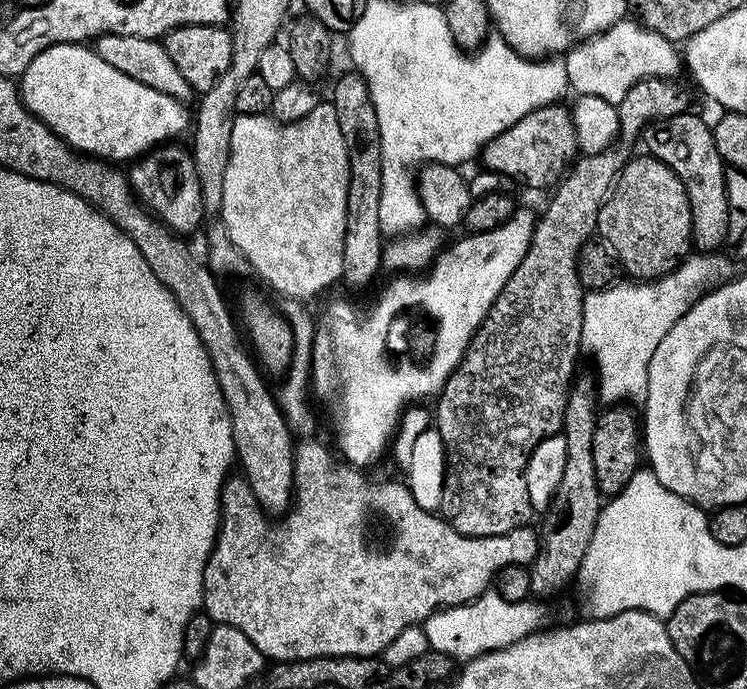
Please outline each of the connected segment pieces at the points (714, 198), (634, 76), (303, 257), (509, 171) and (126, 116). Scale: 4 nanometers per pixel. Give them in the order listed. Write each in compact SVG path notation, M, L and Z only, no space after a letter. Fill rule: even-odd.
M691 111L678 114L674 118L654 120L642 133L642 144L647 151L657 156L686 186L686 198L690 202L690 222L692 223L692 247L700 254L716 254L723 244L729 243L728 227L730 214L726 206L726 178L724 159L714 146L709 121L700 116L692 116Z
M632 18L619 20L605 32L568 49L563 62L573 93L581 96L594 94L594 98L606 98L606 102L615 105L626 98L626 90L630 90L634 82L651 76L672 78L682 68L682 56L677 45Z
M321 102L306 114L306 118L298 118L298 122L281 124L271 115L241 116L237 115L233 122L230 137L230 158L223 179L222 206L218 213L218 220L224 223L223 235L240 252L241 257L273 288L292 300L308 300L319 294L323 288L331 286L335 280L339 281L344 275L342 262L342 238L346 234L346 186L350 182L350 162L346 158L346 142L342 139L342 129L338 126L338 114L334 114L331 102Z
M560 102L547 104L518 118L514 126L510 126L484 146L483 167L490 172L506 174L517 182L524 183L525 180L532 188L551 189L578 156L572 109L565 105L563 108L562 105Z
M55 44L24 71L19 77L18 87L20 99L58 138L67 142L73 150L88 158L99 158L104 162L120 162L116 160L132 160L136 162L145 154L167 145L175 136L186 133L190 128L190 112L181 101L170 98L158 90L150 90L150 86L142 86L142 82L134 82L122 70L114 70L103 58L84 44Z

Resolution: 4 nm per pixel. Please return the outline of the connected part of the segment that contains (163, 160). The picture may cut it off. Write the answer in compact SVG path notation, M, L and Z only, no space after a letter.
M176 146L161 147L143 162L137 163L133 167L137 168L130 172L130 180L137 197L145 205L151 206L152 215L162 221L171 232L188 238L188 235L206 220L206 213L200 201L198 175L195 173L191 151L187 147L172 147Z

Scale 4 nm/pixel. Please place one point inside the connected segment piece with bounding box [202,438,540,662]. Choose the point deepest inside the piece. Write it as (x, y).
(307, 586)

